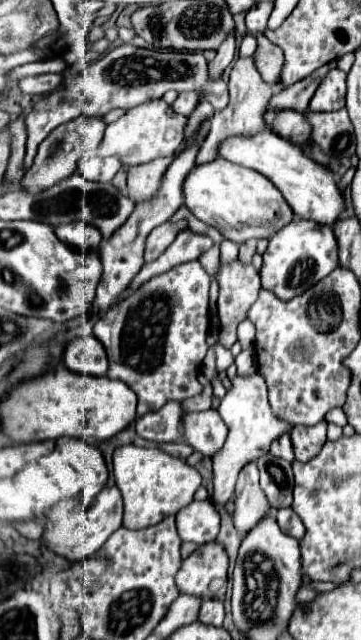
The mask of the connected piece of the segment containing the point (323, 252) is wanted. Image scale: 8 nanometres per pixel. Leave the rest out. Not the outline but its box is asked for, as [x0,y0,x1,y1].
[260,219,338,299]

